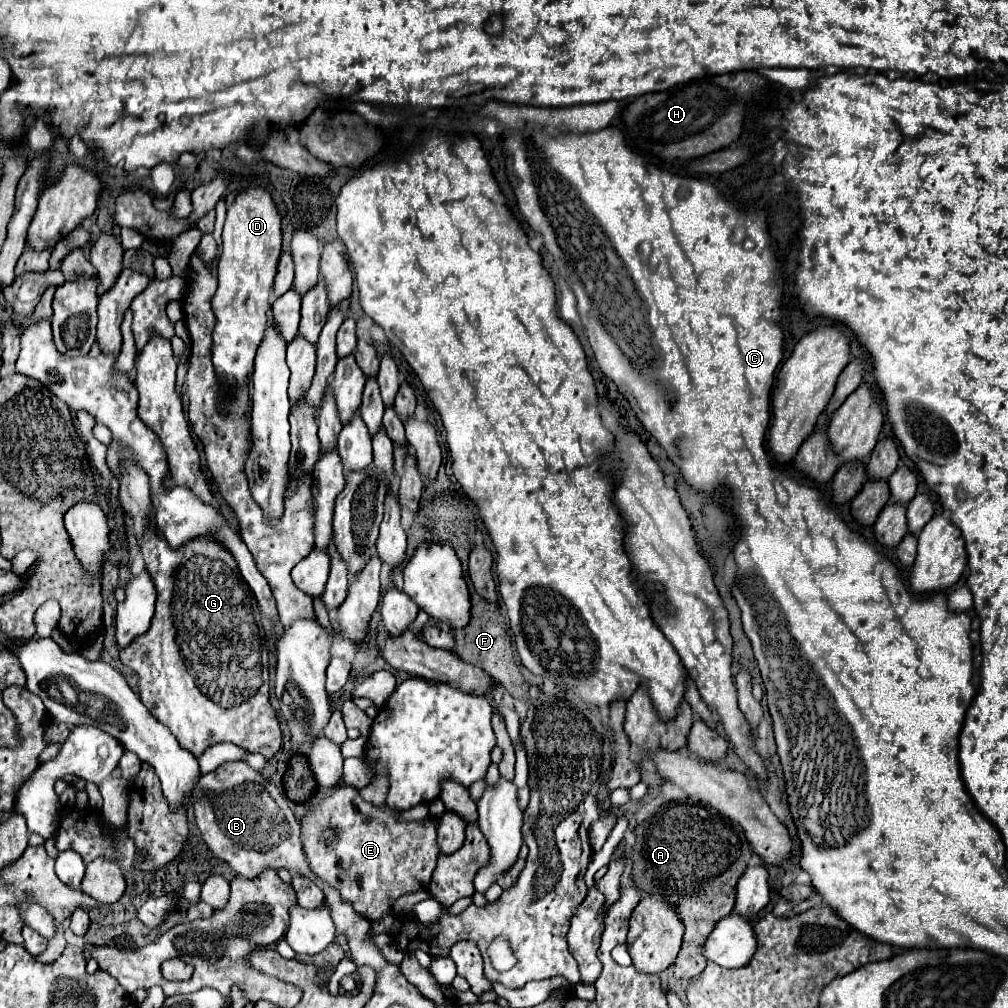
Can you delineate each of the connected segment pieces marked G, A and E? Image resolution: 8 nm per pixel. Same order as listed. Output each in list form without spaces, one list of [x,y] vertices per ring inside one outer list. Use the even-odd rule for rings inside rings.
[[[152,529],[144,533],[142,553],[158,593],[156,613],[148,631],[120,649],[122,663],[138,675],[140,699],[148,705],[148,711],[170,729],[180,747],[196,757],[206,747],[228,741],[270,759],[282,745],[282,731],[278,715],[270,705],[268,649],[264,631],[258,625],[260,609],[256,597],[240,577],[236,561],[212,537],[200,537],[182,549],[170,549],[166,539]]]
[[[692,797],[660,805],[648,825],[638,825],[634,833],[636,845],[624,849],[634,883],[642,891],[642,897],[660,893],[676,907],[686,931],[682,949],[674,961],[674,977],[692,979],[706,967],[702,951],[706,937],[734,909],[736,883],[752,855],[750,843],[734,821],[720,813],[716,817],[716,809]]]
[[[348,783],[334,787],[320,803],[314,797],[308,799],[300,829],[312,873],[332,885],[342,901],[352,903],[368,921],[380,921],[400,895],[428,889],[440,853],[434,817],[400,821],[398,809],[364,801],[360,789]]]

